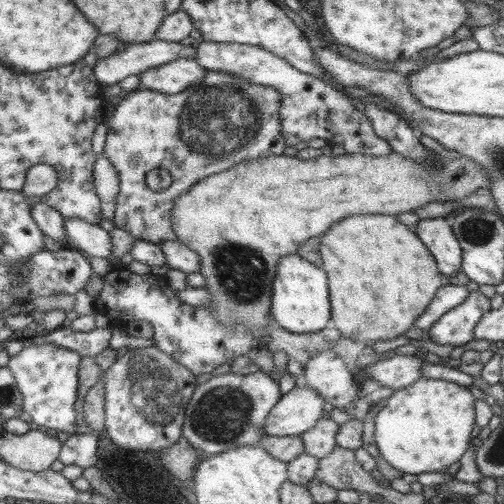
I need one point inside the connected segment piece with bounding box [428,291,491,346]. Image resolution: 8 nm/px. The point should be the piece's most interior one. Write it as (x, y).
(456, 327)

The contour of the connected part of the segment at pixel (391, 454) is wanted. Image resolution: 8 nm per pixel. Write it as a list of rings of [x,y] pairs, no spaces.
[[[422,377],[411,386],[396,391],[374,420],[375,442],[380,455],[391,467],[406,474],[419,475],[446,469],[454,462],[458,462],[471,446],[470,434],[475,424],[474,402],[474,396],[466,387],[443,379]]]

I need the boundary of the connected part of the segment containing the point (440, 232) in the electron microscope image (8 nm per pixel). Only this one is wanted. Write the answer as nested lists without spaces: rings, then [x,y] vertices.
[[[442,217],[418,220],[415,233],[426,245],[445,276],[454,276],[462,266],[462,247]]]

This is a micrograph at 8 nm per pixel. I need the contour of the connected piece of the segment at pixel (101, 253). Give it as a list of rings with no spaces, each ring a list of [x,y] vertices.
[[[64,217],[64,232],[66,232],[66,247],[76,251],[82,250],[92,257],[108,258],[112,256],[110,234],[99,224],[92,224],[81,218]]]

